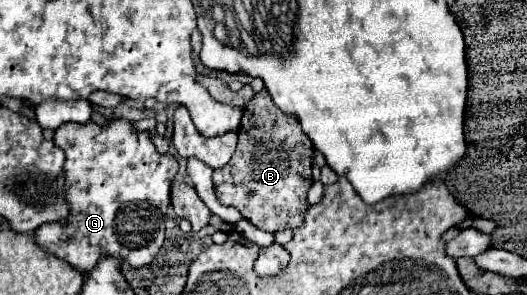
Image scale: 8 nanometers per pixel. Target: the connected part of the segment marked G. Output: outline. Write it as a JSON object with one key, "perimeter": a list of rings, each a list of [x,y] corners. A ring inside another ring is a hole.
{"perimeter":[[[109,120],[105,126],[99,126],[95,122],[63,124],[55,130],[53,142],[65,152],[67,158],[65,186],[71,214],[65,222],[45,224],[37,228],[37,242],[51,254],[57,254],[59,258],[71,262],[71,266],[81,272],[91,270],[105,254],[119,254],[133,268],[149,264],[165,240],[165,214],[169,206],[169,190],[177,174],[177,160],[171,154],[159,154],[147,132],[139,132],[127,120]]]}

